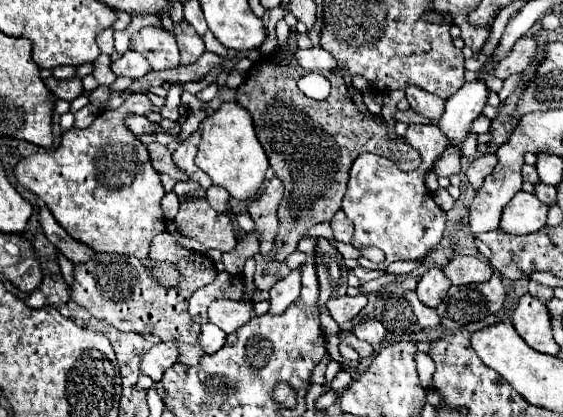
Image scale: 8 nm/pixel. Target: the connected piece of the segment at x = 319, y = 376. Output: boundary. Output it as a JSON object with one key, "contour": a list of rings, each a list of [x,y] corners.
{"contour":[[[325,355],[325,357],[317,363],[317,367],[315,367],[315,371],[313,371],[313,377],[311,377],[311,383],[319,383],[319,385],[325,383],[325,367],[327,367],[327,363],[329,363],[329,355]]]}

